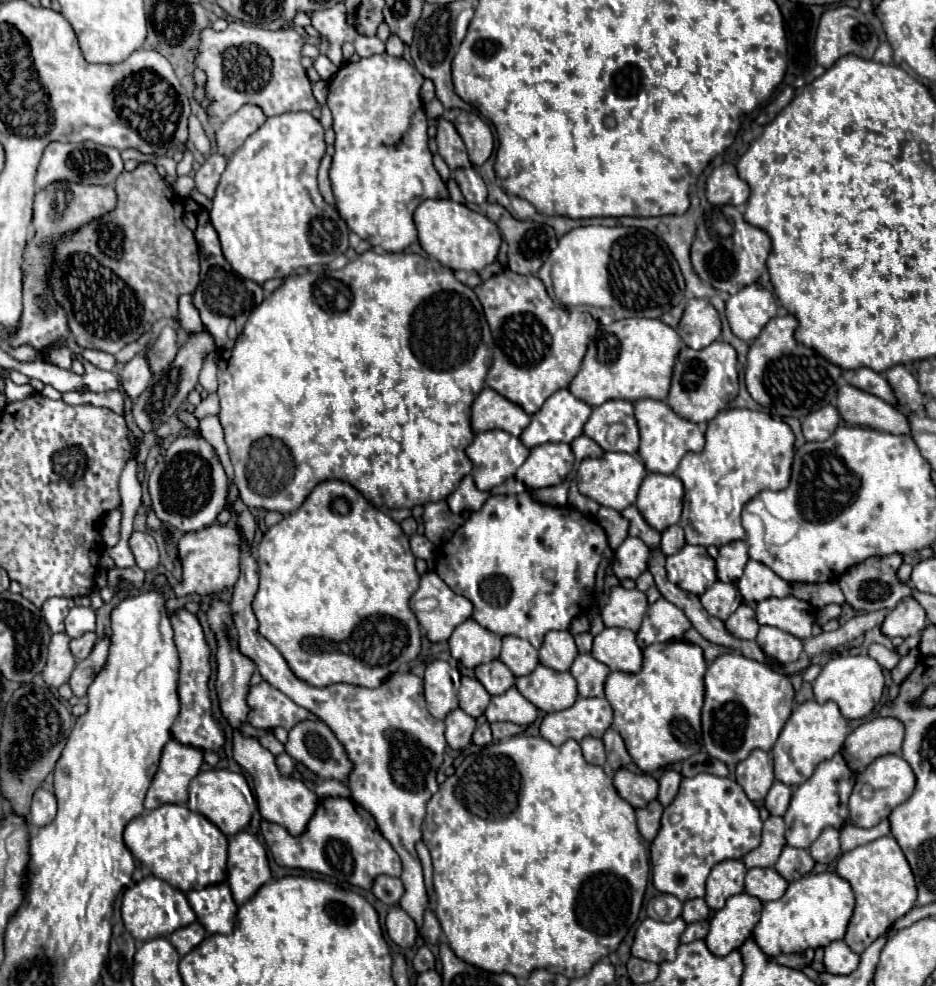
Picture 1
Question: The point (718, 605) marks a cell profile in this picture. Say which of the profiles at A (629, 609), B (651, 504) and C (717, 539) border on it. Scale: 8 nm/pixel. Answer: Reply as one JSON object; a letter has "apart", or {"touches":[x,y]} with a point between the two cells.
{"A":"apart","B":"apart","C":"apart"}

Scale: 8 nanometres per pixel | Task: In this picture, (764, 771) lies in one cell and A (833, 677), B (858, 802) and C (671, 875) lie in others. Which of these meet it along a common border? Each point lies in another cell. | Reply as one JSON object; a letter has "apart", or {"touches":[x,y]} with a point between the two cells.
{"A":"apart","B":"apart","C":{"touches":[743,790]}}

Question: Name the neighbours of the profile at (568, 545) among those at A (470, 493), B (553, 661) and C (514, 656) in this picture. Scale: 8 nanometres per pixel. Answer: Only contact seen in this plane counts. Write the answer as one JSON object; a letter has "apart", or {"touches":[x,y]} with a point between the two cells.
{"A":{"touches":[481,506]},"B":{"touches":[550,631]},"C":{"touches":[523,639]}}

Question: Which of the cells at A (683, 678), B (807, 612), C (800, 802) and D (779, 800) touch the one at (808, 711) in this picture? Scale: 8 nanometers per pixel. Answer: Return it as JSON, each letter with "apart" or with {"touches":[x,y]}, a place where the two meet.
{"A":"apart","B":"apart","C":{"touches":[815,769]},"D":{"touches":[783,782]}}

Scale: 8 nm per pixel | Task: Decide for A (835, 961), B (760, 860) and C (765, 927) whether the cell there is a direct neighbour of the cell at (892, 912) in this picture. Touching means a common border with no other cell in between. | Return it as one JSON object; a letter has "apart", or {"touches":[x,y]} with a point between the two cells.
{"A":{"touches":[850,948]},"B":"apart","C":{"touches":[854,900]}}

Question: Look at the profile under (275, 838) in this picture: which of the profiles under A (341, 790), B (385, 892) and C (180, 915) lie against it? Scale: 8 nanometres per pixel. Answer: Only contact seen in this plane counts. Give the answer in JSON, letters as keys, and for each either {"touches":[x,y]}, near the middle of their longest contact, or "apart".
{"A":{"touches":[335,797]},"B":{"touches":[385,875]},"C":"apart"}

